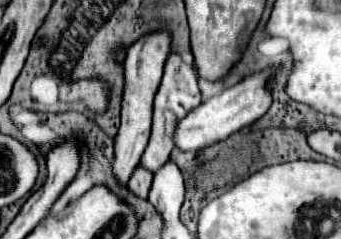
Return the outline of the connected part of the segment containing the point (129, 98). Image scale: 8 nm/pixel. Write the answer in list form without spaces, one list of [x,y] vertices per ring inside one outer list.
[[[166,30],[144,34],[138,42],[134,42],[128,48],[128,56],[124,62],[124,94],[122,94],[122,110],[120,110],[120,130],[114,138],[116,142],[116,160],[114,160],[114,174],[122,184],[128,184],[130,174],[140,162],[140,156],[148,144],[150,138],[150,126],[152,126],[152,100],[160,86],[162,68],[170,54],[170,34]]]

